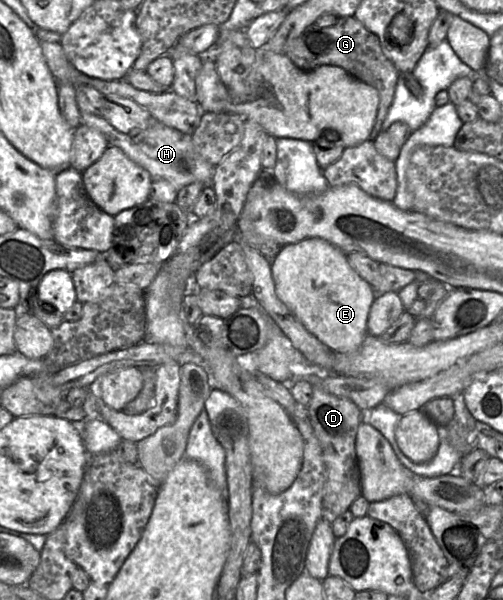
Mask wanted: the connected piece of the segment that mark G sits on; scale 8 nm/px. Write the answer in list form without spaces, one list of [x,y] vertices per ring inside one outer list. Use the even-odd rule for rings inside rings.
[[[340,17],[337,19],[334,25],[329,27],[319,27],[315,25],[308,26],[297,38],[293,39],[286,45],[284,54],[299,69],[308,71],[322,65],[337,66],[344,69],[354,78],[374,87],[379,94],[379,103],[376,118],[374,120],[368,139],[376,139],[386,114],[392,104],[399,72],[394,67],[393,63],[382,53],[378,37],[375,34],[366,29],[354,17]]]

